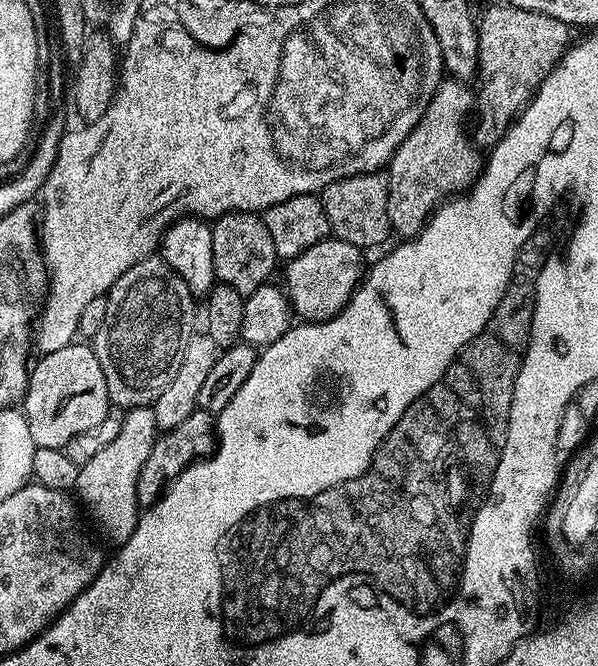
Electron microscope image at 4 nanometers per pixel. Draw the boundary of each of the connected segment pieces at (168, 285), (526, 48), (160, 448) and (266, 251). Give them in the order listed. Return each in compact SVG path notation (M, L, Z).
M156 254L130 266L106 295L106 322L102 322L102 330L94 337L94 349L105 375L109 398L120 410L149 407L156 403L158 394L174 382L174 374L178 374L178 366L182 366L182 354L186 354L186 346L194 335L192 323L198 320L197 301L186 282L182 282L176 271Z
M493 3L484 13L479 13L478 27L476 29L476 33L478 34L478 54L476 55L476 63L478 65L478 85L480 84L480 89L477 87L474 92L474 108L477 113L480 111L481 141L479 140L479 143L483 145L485 149L491 150L492 147L503 138L508 127L515 122L516 117L519 116L522 109L531 102L532 96L542 86L544 79L554 70L554 66L560 61L560 57L563 56L565 50L570 47L568 32L570 32L569 25L558 22L558 18L550 18L550 14L538 14L534 10L518 10L514 6L498 6Z
M197 410L190 414L190 418L186 418L186 422L181 422L168 432L160 432L153 442L149 457L141 468L140 480L137 482L139 507L153 508L160 500L164 489L173 484L189 466L215 453L217 443L216 421L211 412Z
M227 212L224 216L215 217L211 226L214 274L219 283L234 286L234 290L245 297L273 279L272 271L278 265L278 257L263 215L254 212Z

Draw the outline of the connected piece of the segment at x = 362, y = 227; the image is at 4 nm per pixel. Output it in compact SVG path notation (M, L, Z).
M364 172L360 176L351 176L330 182L323 192L319 193L322 210L326 210L326 218L330 218L331 235L342 242L350 242L361 250L376 248L388 232L393 231L388 217L388 173Z

